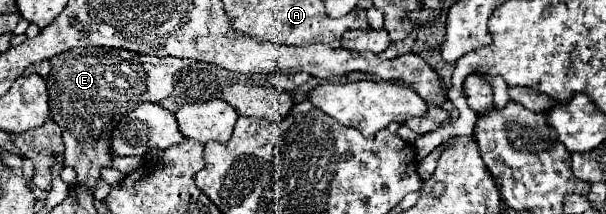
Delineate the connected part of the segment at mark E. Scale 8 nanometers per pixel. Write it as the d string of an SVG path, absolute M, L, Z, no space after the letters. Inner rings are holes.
M107 47L71 49L51 59L51 73L47 77L49 111L51 119L55 119L63 131L65 166L76 171L79 185L96 189L101 169L113 167L111 131L115 123L145 101L159 103L167 99L171 89L175 89L179 73L187 65L187 61L175 57L159 59Z

